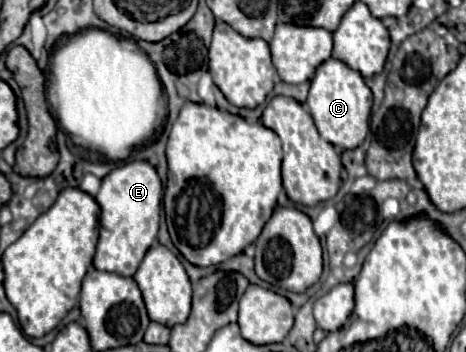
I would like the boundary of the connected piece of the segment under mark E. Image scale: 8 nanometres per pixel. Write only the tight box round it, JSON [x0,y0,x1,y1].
[94,160,162,276]

